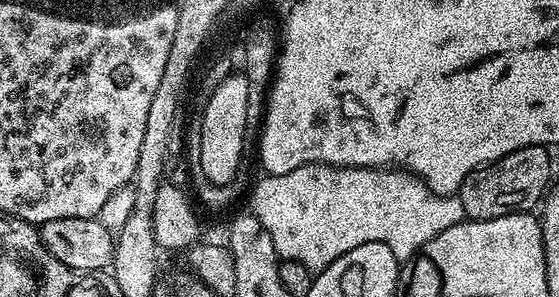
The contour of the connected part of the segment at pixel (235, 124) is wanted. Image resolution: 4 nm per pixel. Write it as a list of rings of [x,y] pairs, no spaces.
[[[231,72],[222,78],[216,86],[211,87],[204,110],[199,111],[202,124],[201,164],[202,171],[214,184],[224,186],[238,172],[238,164],[246,157],[244,150],[244,129],[248,126],[248,97],[250,84],[248,75],[243,72]]]

